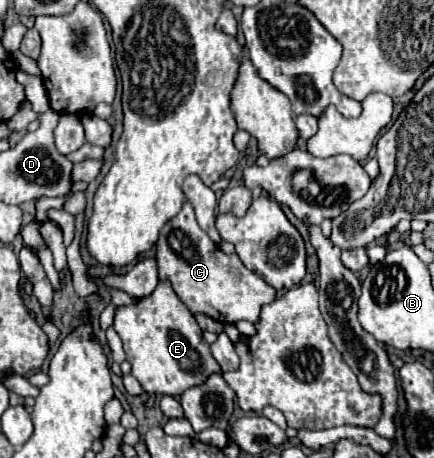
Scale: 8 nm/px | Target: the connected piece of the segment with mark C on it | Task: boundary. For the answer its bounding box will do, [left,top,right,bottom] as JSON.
[156,201,276,323]

